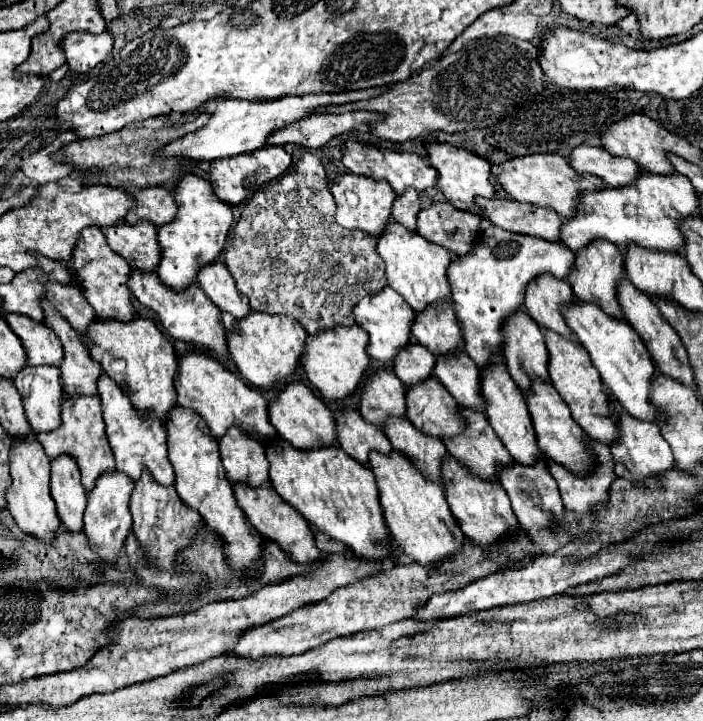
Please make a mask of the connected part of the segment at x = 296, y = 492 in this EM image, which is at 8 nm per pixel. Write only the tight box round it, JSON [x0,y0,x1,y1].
[267,438,391,562]

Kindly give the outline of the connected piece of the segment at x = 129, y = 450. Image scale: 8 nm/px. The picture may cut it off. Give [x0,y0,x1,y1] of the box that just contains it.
[97,374,175,486]

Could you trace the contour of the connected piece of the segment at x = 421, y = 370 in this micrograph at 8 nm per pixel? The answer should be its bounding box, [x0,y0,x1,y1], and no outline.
[393,344,435,386]

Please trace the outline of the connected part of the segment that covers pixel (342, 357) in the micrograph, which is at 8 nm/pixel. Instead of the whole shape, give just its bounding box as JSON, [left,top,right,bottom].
[301,326,371,400]

